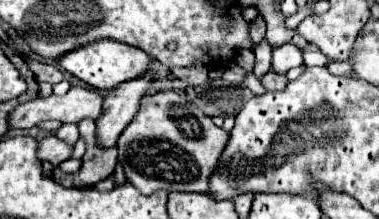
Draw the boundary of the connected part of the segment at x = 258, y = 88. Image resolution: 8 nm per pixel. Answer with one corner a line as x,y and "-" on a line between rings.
245,71
244,85
255,95
262,95
267,92
267,90
262,87
260,81
256,78
253,72

